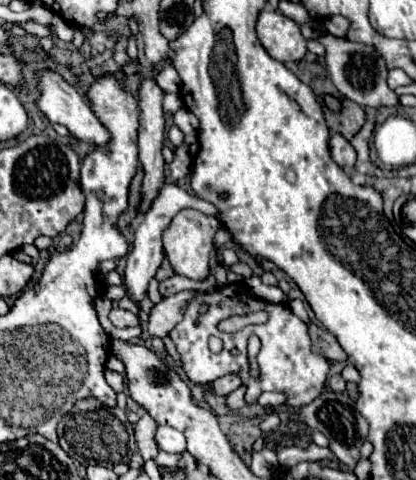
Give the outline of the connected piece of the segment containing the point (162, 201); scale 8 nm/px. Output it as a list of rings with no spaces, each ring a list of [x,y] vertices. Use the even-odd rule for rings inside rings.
[[[165,181],[165,183],[163,183],[163,187],[159,189],[159,193],[157,193],[157,197],[153,199],[151,207],[145,211],[143,221],[139,221],[139,225],[137,225],[139,235],[137,235],[137,231],[135,231],[133,249],[131,249],[129,255],[127,255],[125,287],[127,287],[127,295],[129,295],[135,303],[139,303],[139,301],[145,297],[145,293],[147,293],[147,283],[155,277],[155,273],[157,273],[157,269],[159,269],[159,265],[161,265],[161,261],[163,261],[161,235],[163,235],[163,231],[169,227],[169,221],[171,221],[181,209],[197,209],[197,211],[203,211],[205,215],[217,217],[217,209],[215,209],[211,203],[207,203],[207,201],[195,197],[195,195],[185,193],[185,191],[179,189],[179,185],[173,183],[173,181]]]

